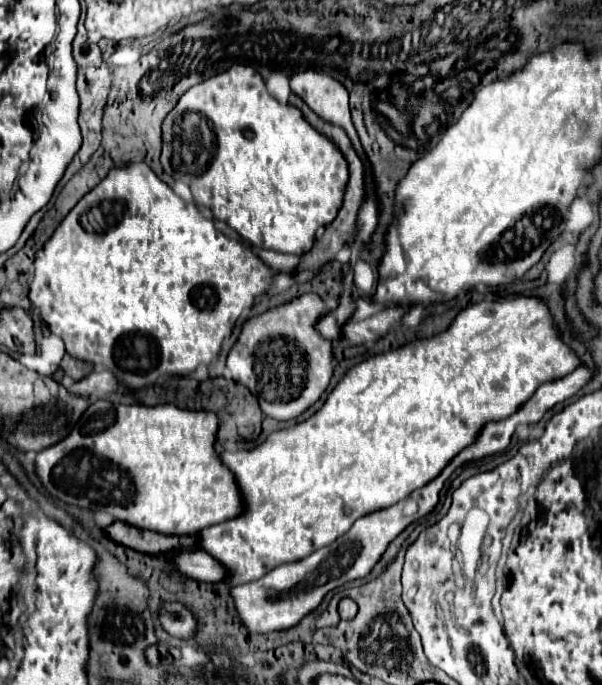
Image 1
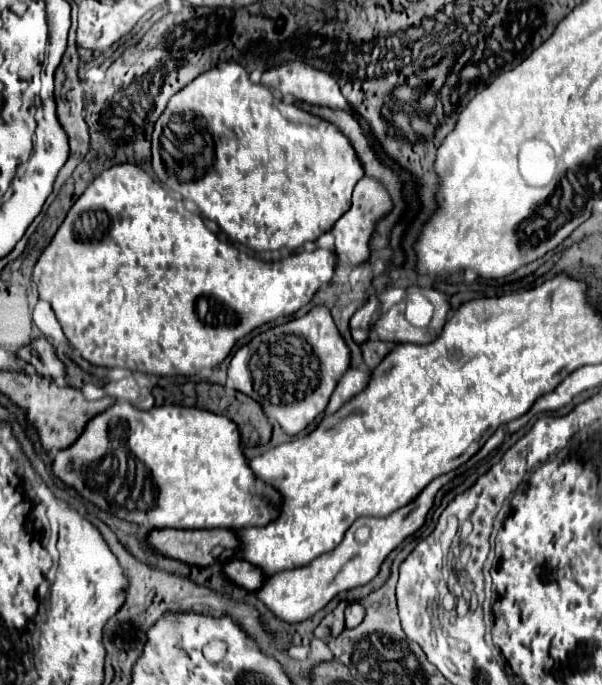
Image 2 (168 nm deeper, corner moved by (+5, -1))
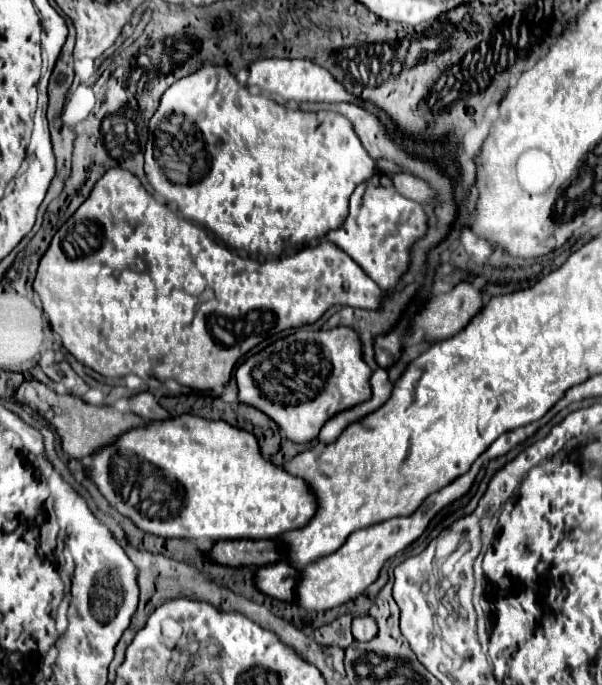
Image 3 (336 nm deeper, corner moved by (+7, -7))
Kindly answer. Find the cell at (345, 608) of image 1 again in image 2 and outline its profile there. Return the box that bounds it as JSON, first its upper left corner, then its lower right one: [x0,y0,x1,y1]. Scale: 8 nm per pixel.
[345,602,365,628]

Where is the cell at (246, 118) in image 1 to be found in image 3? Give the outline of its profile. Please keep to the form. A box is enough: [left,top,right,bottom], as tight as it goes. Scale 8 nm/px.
[145,64,377,256]

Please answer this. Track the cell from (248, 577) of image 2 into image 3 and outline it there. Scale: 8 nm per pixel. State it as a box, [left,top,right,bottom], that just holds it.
[255,562,299,602]

